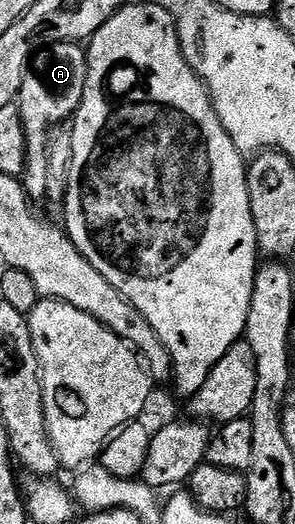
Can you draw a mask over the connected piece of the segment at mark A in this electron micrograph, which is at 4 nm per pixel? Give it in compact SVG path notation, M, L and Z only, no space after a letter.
M57 41L38 50L33 58L33 72L23 81L17 98L27 143L27 163L21 180L23 190L32 202L42 202L47 196L49 187L47 147L51 143L52 130L74 118L85 95L86 78L87 50L82 44L74 41Z

